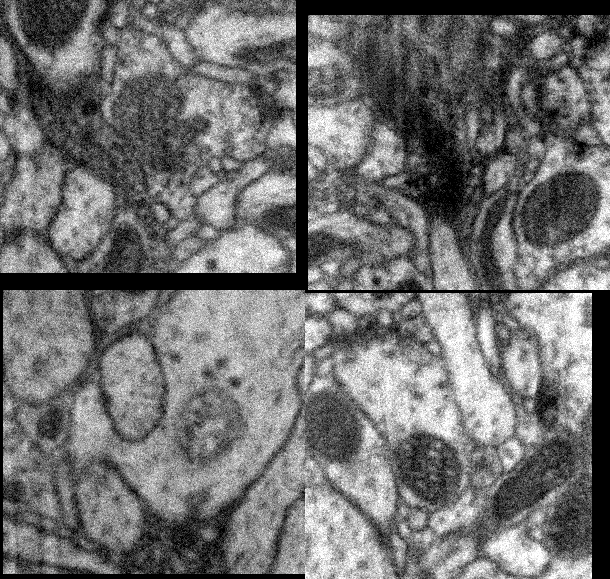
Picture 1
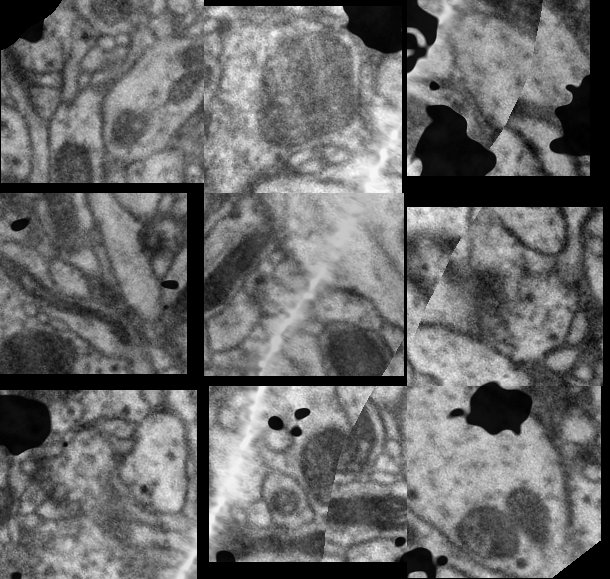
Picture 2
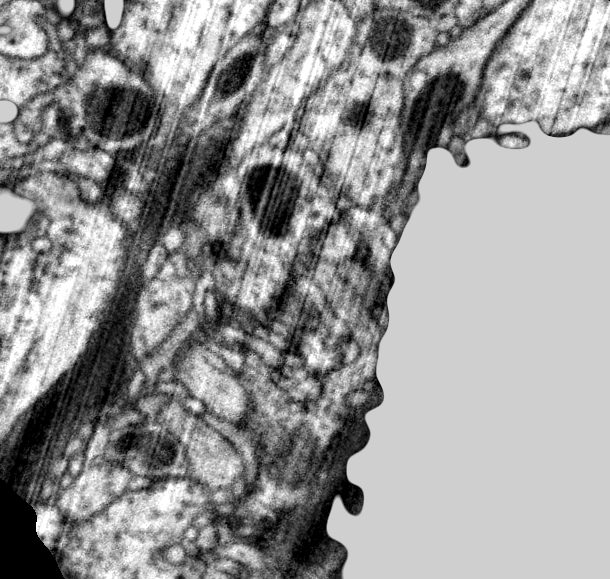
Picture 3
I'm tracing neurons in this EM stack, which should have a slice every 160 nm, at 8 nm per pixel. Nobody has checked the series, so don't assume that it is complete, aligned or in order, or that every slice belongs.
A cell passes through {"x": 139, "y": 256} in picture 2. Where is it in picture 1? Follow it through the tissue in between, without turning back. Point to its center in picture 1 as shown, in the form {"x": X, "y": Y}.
{"x": 489, "y": 417}

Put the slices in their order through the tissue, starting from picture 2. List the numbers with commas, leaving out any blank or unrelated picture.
2, 1, 3

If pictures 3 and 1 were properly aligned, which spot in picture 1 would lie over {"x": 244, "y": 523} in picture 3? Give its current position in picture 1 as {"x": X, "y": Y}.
{"x": 132, "y": 42}

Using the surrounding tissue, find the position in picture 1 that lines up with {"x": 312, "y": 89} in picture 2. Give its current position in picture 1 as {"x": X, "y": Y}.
{"x": 165, "y": 128}

